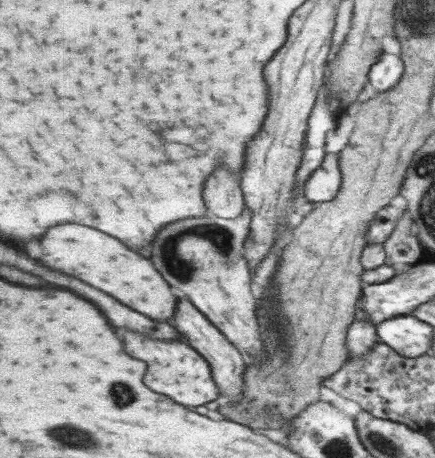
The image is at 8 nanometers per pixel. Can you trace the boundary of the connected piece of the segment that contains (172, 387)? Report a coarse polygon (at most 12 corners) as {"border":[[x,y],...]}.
{"border":[[128,332],[146,384],[187,407],[220,402],[210,362],[188,342]]}

